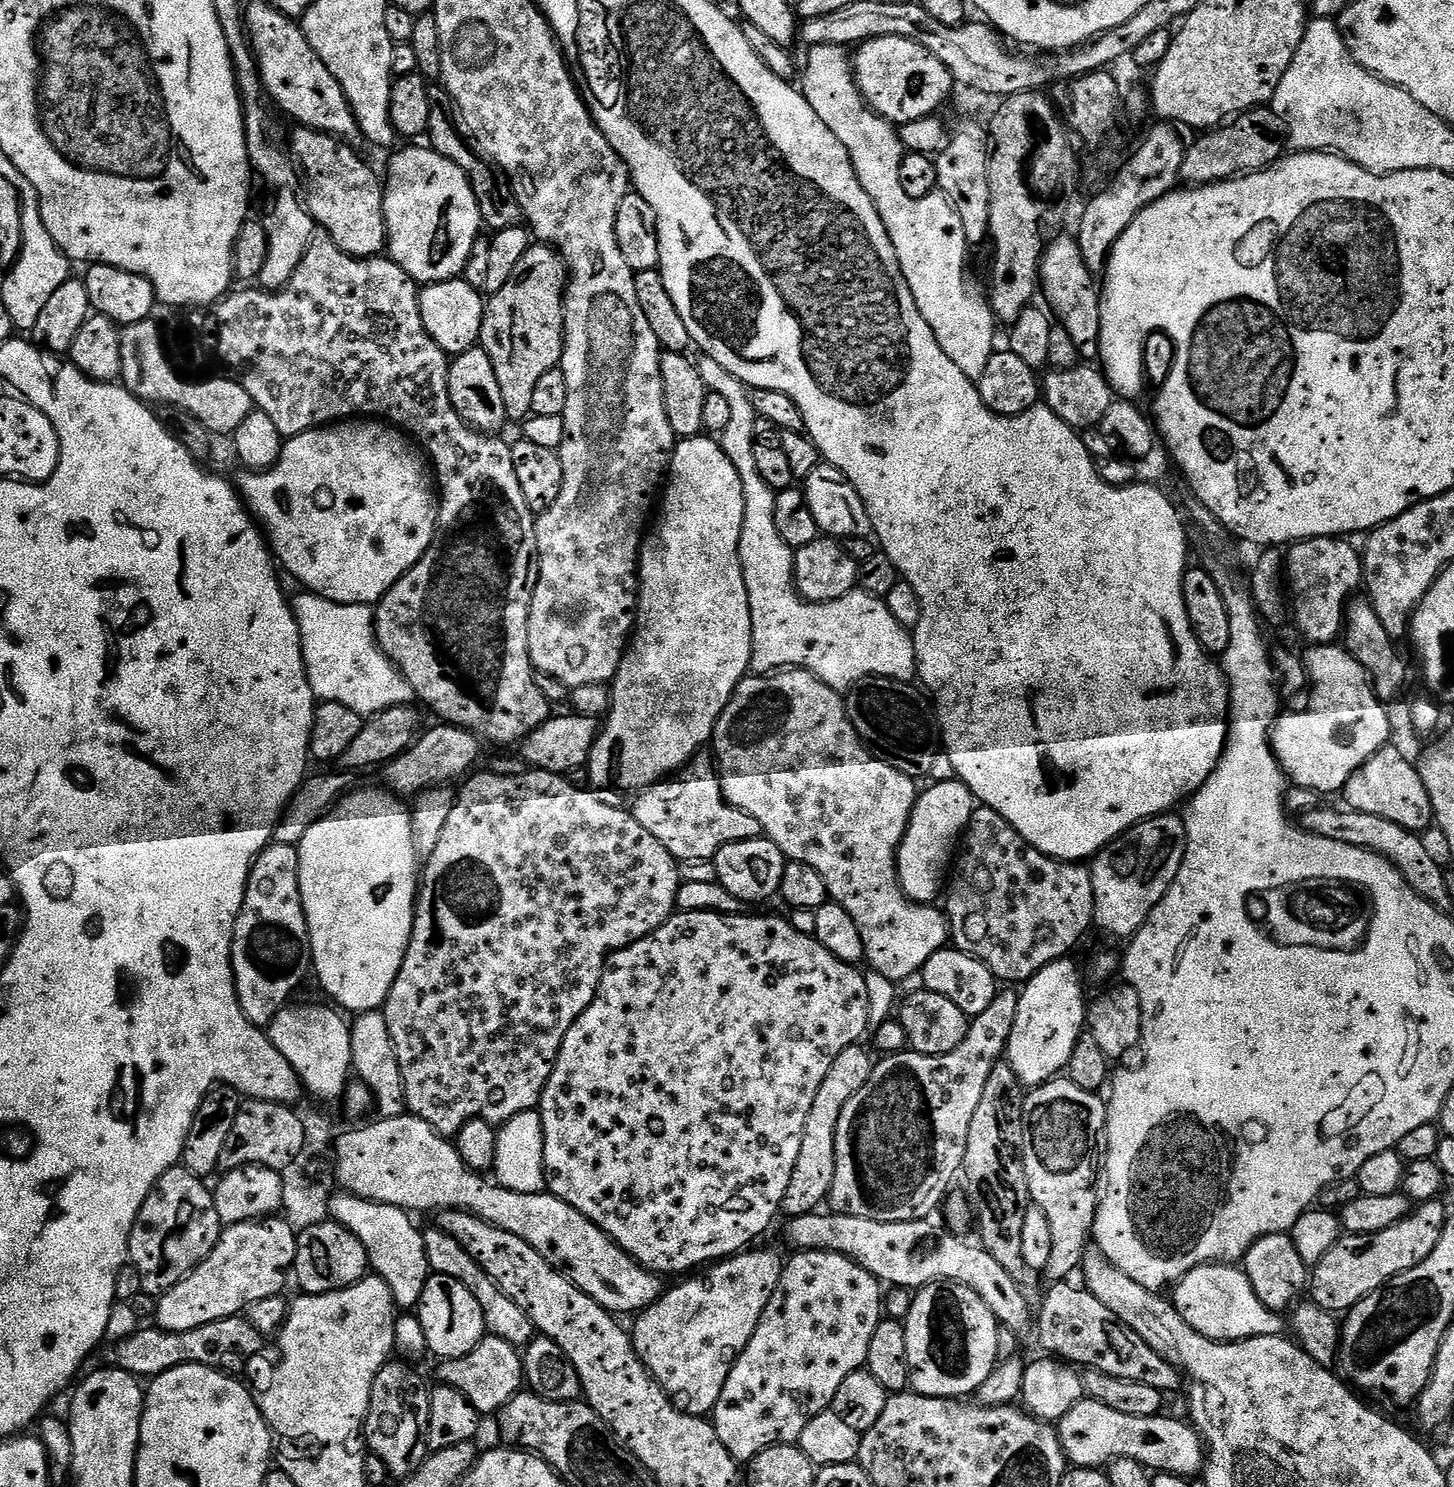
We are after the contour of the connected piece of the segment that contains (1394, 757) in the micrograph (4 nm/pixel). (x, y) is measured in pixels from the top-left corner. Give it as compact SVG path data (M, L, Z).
M1385 746L1378 750L1365 764L1358 766L1354 774L1350 774L1342 793L1343 803L1354 812L1375 814L1377 818L1398 822L1398 826L1411 832L1423 833L1423 828L1432 828L1434 824L1430 795L1415 763L1392 747Z

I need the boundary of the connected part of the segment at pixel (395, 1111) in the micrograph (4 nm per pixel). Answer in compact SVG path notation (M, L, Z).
M383 1011L359 1013L351 1025L351 1062L355 1075L372 1091L373 1103L383 1119L400 1117L407 1113L404 1080L398 1066L389 1024Z

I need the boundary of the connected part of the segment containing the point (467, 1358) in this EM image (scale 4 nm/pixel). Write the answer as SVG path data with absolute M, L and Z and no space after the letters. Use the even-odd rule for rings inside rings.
M485 1335L484 1339L462 1358L441 1359L439 1383L463 1392L465 1398L480 1414L499 1413L525 1387L524 1361L521 1353L510 1342L497 1336Z

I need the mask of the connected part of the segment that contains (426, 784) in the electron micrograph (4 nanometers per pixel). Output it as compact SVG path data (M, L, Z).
M455 726L439 727L430 729L428 733L425 731L407 752L397 756L383 769L383 783L393 793L404 798L412 798L426 788L447 785L452 782L448 780L456 780L464 775L467 777L473 771L471 768L476 764L477 737Z

